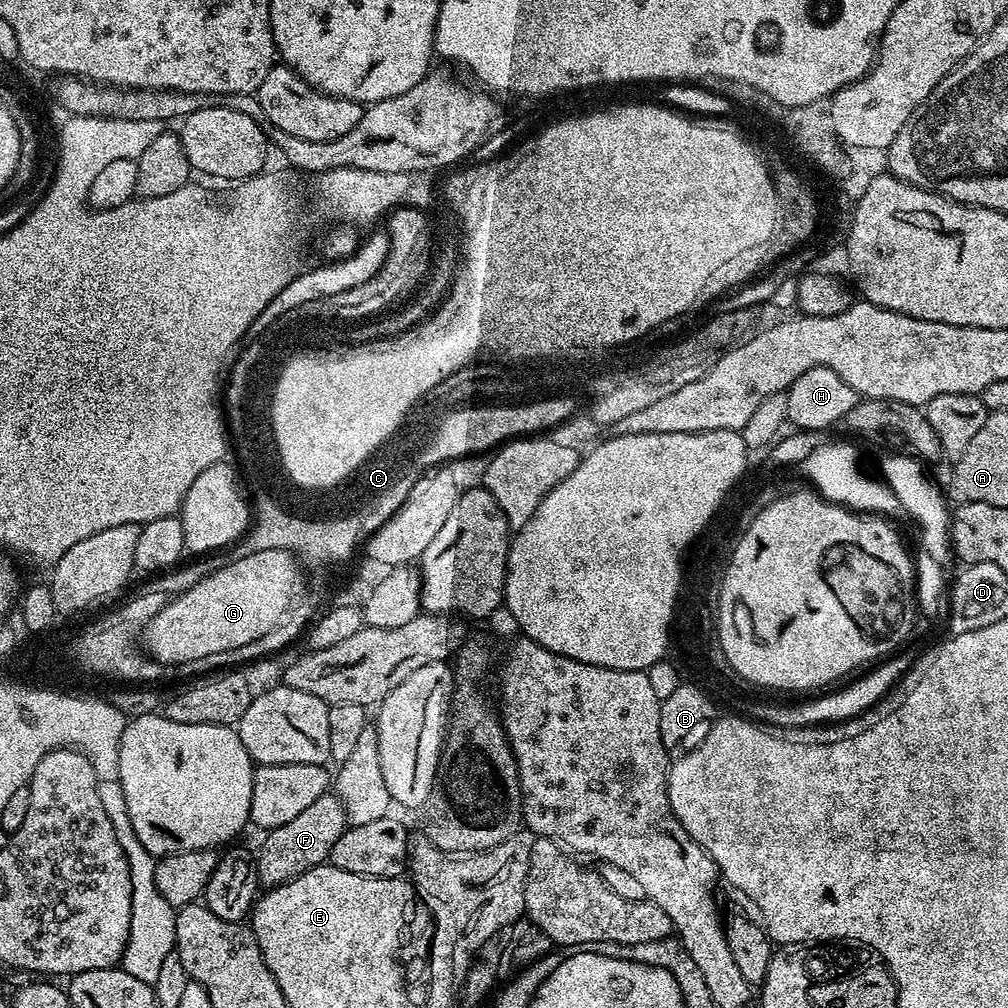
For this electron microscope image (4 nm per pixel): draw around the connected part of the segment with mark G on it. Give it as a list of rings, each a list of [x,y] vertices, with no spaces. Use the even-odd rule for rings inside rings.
[[[286,549],[261,550],[239,559],[238,562],[230,562],[214,570],[214,574],[202,577],[185,592],[171,597],[162,606],[162,610],[158,610],[154,618],[150,618],[148,627],[142,633],[143,639],[148,639],[147,655],[162,665],[179,666],[208,654],[236,650],[266,634],[275,633],[288,615],[292,596],[296,596],[296,588],[300,588],[300,572],[292,568],[292,560]]]

